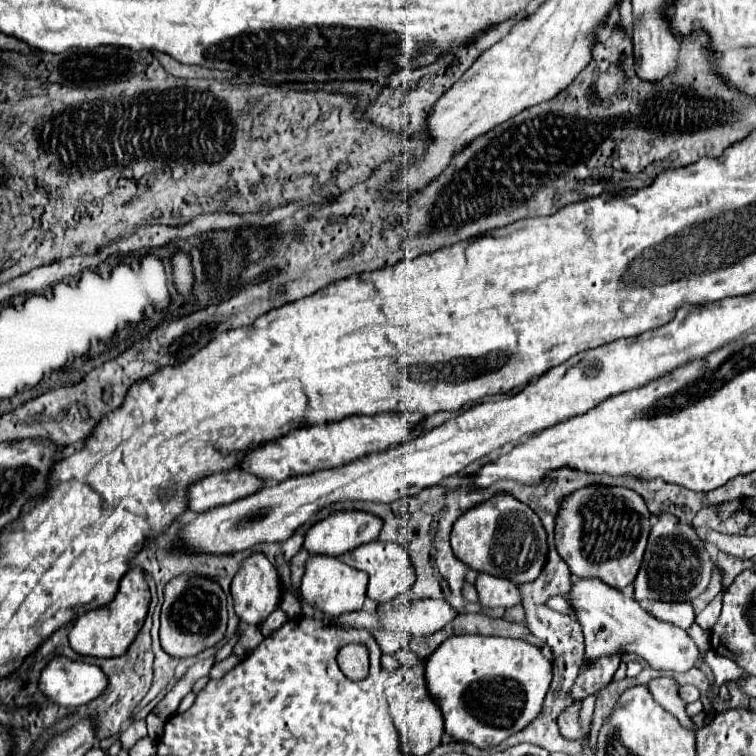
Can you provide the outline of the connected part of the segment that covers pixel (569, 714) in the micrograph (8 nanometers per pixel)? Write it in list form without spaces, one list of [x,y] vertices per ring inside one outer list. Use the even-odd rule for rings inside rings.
[[[572,702],[564,712],[558,716],[558,728],[562,738],[566,740],[582,740],[584,730],[580,724],[580,702]]]

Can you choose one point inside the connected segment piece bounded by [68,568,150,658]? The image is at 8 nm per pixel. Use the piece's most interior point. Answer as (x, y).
(107, 632)

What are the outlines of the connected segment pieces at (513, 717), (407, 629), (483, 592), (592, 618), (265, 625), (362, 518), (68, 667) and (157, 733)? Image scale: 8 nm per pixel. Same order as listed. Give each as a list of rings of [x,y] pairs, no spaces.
[[[462,634],[444,640],[426,660],[428,692],[444,714],[446,732],[460,742],[490,748],[524,730],[542,710],[552,666],[540,648],[514,638]]]
[[[416,600],[394,606],[388,612],[376,610],[376,616],[386,630],[410,636],[430,636],[454,620],[456,612],[444,600]]]
[[[478,574],[476,590],[480,596],[480,604],[488,608],[498,608],[498,606],[512,608],[522,602],[522,596],[516,584],[490,574]]]
[[[576,578],[568,598],[586,638],[584,664],[590,664],[602,656],[638,654],[654,670],[688,672],[698,662],[698,648],[686,630],[656,620],[634,598],[626,598],[620,590],[606,586],[598,578]]]
[[[278,608],[278,610],[274,610],[262,624],[260,624],[260,632],[262,632],[262,636],[268,636],[268,634],[272,634],[274,630],[278,630],[283,624],[286,623],[286,614]]]
[[[338,512],[314,524],[304,540],[304,550],[312,556],[342,556],[356,546],[378,538],[382,520],[368,512]]]
[[[60,656],[44,668],[40,686],[52,702],[66,708],[78,708],[98,698],[106,690],[108,678],[98,666]]]
[[[154,714],[146,716],[146,724],[148,724],[148,736],[152,740],[160,740],[164,734],[164,724],[158,724],[158,718]]]

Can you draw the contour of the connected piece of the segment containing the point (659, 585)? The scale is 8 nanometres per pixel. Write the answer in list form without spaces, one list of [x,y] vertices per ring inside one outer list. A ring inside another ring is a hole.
[[[660,514],[652,522],[648,546],[644,552],[642,566],[634,580],[634,598],[640,600],[662,600],[662,602],[692,602],[700,596],[712,578],[710,558],[704,558],[706,542],[696,534],[690,522],[682,522],[674,514]]]

